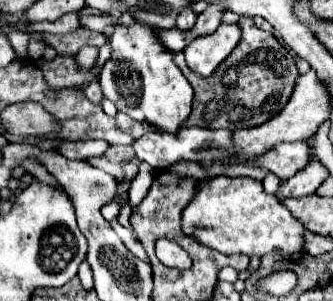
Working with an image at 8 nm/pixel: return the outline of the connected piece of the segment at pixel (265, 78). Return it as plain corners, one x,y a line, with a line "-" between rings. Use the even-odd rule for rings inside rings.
242,16
238,26
242,28
242,38
236,50
208,78
200,78
200,74
192,72
180,54
174,56
174,62
184,70
186,80
194,88
192,114
188,116
188,122
184,122
184,126
228,128
228,130
238,130
244,126
244,122
260,126
266,120
270,120
278,108
282,110
288,98
292,96
296,78
300,76
292,52
286,46
282,46
274,38
274,34
260,30
250,16
-
238,110
244,110
244,114
252,112
252,120
244,120
244,114
238,114

